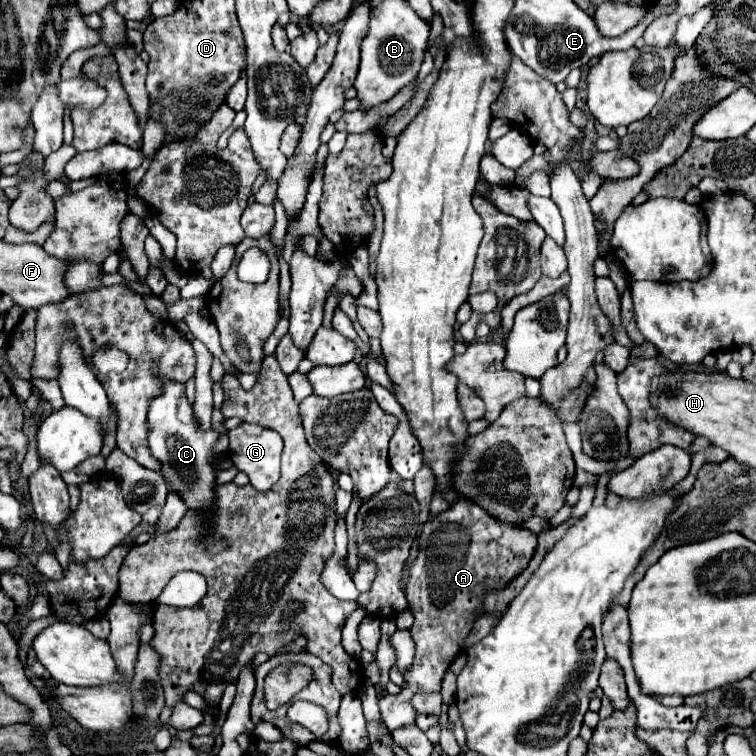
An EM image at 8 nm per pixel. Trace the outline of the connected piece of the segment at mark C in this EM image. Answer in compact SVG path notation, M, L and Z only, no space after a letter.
M166 383L164 393L158 395L150 403L148 411L148 423L150 423L150 435L148 443L156 459L162 459L162 475L164 479L182 493L182 499L188 507L208 507L214 503L214 473L218 471L212 461L212 445L218 439L218 433L200 431L192 417L192 407L186 399L184 385L182 383Z

